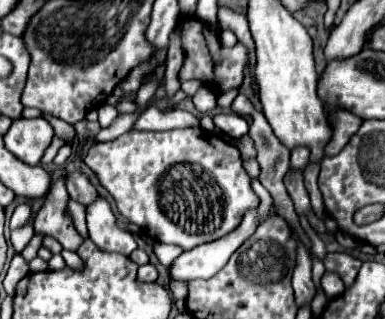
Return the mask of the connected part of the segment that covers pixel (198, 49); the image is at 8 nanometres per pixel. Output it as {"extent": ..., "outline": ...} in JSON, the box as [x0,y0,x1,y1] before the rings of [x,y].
{"extent":[176,16,248,94],"outline":[[[182,16],[176,24],[176,34],[182,40],[182,52],[184,52],[184,64],[178,74],[180,82],[200,80],[204,86],[212,88],[216,94],[224,94],[228,90],[242,86],[244,70],[248,68],[248,48],[242,46],[242,42],[236,42],[236,46],[232,48],[222,46],[220,32],[212,28],[208,22],[198,20],[196,16]]]}

